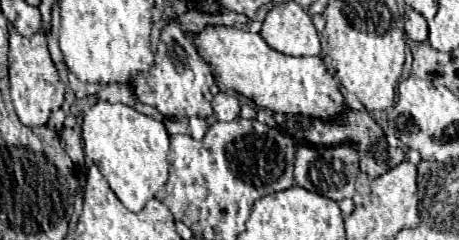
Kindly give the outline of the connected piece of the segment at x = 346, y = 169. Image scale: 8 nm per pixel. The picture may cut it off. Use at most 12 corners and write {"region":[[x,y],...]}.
{"region":[[302,145],[294,181],[332,201],[354,195],[354,147]]}

